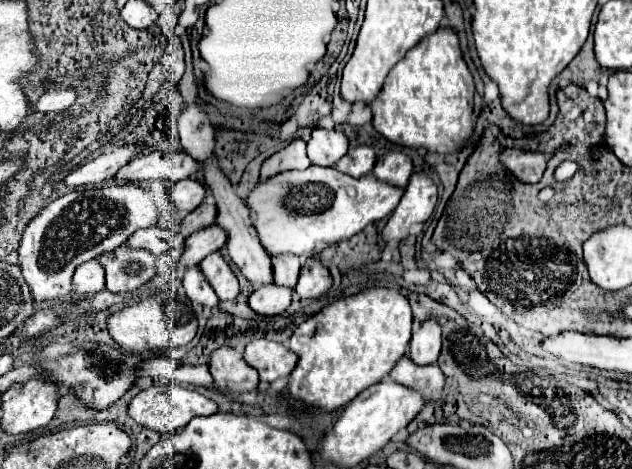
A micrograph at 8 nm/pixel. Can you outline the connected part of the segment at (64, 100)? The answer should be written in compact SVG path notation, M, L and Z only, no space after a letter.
M60 90L60 92L46 92L40 96L35 108L40 112L62 112L70 108L76 100L76 94L72 90Z

